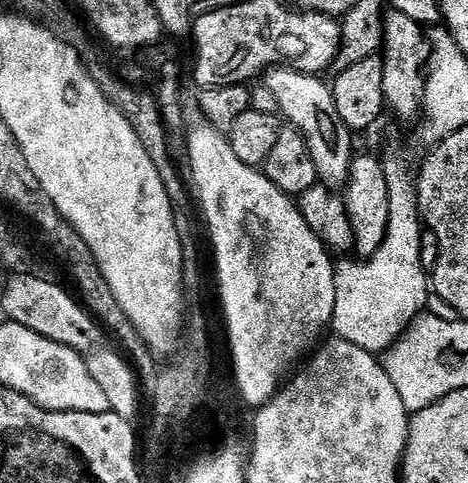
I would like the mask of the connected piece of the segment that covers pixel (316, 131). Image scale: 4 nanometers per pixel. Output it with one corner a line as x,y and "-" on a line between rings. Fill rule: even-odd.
274,67
263,77
264,85
275,94
275,99
279,102
280,116
292,128
298,129
303,139
307,139
307,151
311,151
311,157
315,159
318,178
330,187
341,187
348,182
353,166
355,137
343,123
343,119
339,119
339,107
335,107
335,95
330,82
321,80
325,79
288,67

